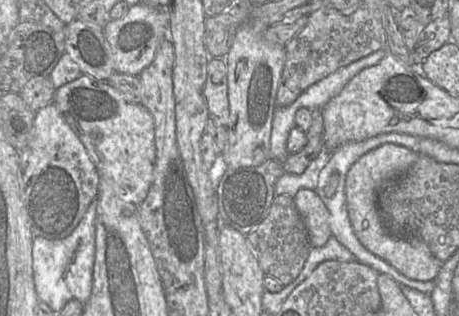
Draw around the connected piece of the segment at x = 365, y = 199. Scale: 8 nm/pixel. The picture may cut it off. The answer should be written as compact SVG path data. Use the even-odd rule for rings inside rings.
M386 143L361 156L346 175L346 206L351 226L367 250L412 280L434 281L443 262L432 254L422 240L396 235L379 209L380 193L398 181L414 164L418 155L409 148Z

